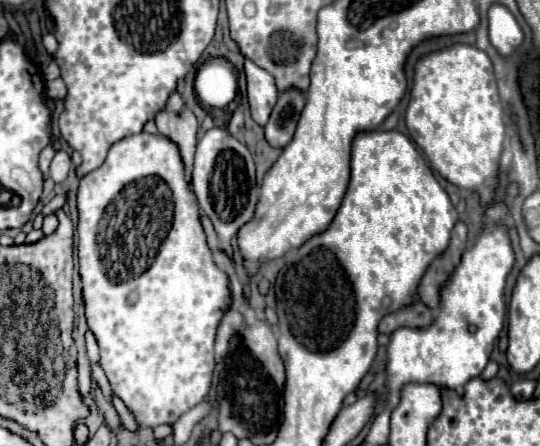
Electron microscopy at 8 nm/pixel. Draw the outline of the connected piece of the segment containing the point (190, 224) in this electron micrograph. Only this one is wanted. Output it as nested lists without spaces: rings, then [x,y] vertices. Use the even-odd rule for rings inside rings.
[[[145,131],[125,137],[117,141],[109,153],[105,163],[85,175],[79,183],[77,191],[77,211],[79,211],[79,223],[77,223],[77,237],[79,237],[79,275],[83,283],[83,299],[85,299],[85,315],[87,315],[87,325],[91,333],[97,339],[99,351],[101,351],[101,361],[99,365],[103,367],[113,393],[123,399],[127,409],[135,415],[137,423],[141,427],[157,427],[163,423],[173,425],[183,413],[187,413],[191,407],[195,407],[199,401],[205,399],[211,387],[213,379],[213,343],[215,343],[215,333],[219,327],[219,321],[231,307],[231,291],[229,291],[229,279],[223,269],[219,269],[213,261],[213,253],[207,245],[205,229],[201,223],[201,209],[199,203],[191,191],[191,185],[185,179],[185,165],[181,159],[179,145],[173,143],[169,137],[155,133],[149,135]]]

